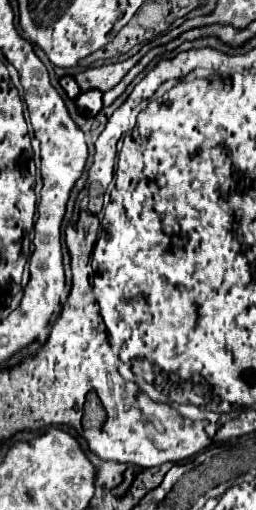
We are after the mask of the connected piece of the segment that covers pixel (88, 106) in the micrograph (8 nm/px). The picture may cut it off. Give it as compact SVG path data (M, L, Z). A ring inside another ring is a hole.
M87 90L77 96L77 106L83 114L97 114L103 108L103 92L101 90Z

